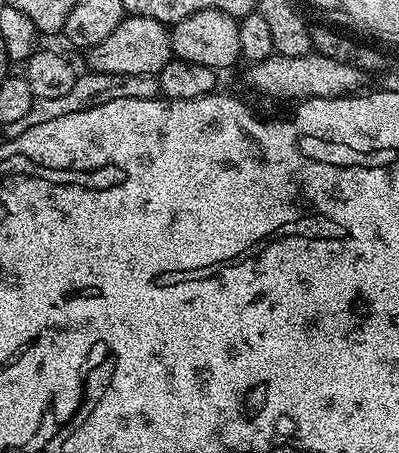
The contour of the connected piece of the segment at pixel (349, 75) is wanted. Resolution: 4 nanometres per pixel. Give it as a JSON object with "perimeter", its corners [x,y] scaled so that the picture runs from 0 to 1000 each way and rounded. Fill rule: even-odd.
{"perimeter":[[[777,113],[764,124],[694,124],[684,119],[664,132],[647,132],[619,143],[622,185],[642,203],[674,212],[682,221],[784,221],[787,216],[837,216],[880,212],[905,201],[902,183],[917,174],[915,161],[862,135],[832,126],[802,124]]]}

